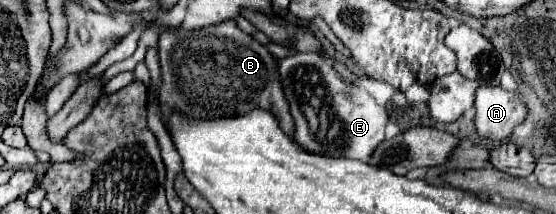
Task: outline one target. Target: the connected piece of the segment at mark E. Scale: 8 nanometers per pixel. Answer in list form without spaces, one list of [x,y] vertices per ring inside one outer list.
[[[316,51],[298,53],[294,57],[280,59],[278,69],[280,69],[286,99],[290,103],[290,111],[296,123],[296,143],[304,151],[320,157],[346,157],[346,159],[358,159],[358,161],[366,161],[372,155],[376,145],[384,139],[384,129],[390,117],[390,111],[384,105],[378,105],[376,99],[362,85],[354,85],[342,79],[338,71],[332,67],[332,61]]]

